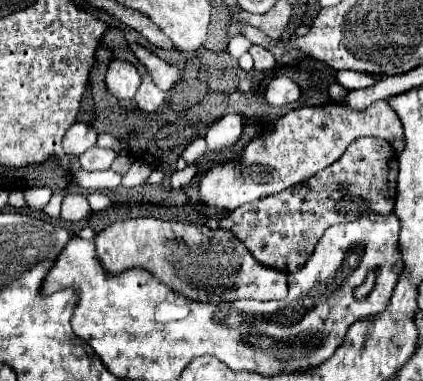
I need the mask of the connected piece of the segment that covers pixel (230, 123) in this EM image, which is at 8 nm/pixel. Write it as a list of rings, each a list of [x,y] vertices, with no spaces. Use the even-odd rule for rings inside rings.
[[[238,112],[226,114],[220,120],[216,120],[208,128],[208,134],[206,134],[208,148],[210,150],[218,150],[218,148],[224,148],[224,146],[232,146],[242,134],[242,120],[244,118]]]

